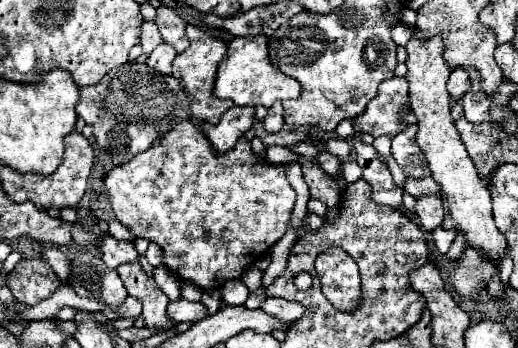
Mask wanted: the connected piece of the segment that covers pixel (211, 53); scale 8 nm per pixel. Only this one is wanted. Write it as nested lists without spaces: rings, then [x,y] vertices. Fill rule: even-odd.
[[[188,24],[186,36],[190,38],[190,46],[182,54],[176,56],[174,68],[172,68],[172,76],[176,80],[180,80],[180,84],[184,86],[184,92],[192,100],[192,116],[198,118],[198,120],[208,120],[208,122],[216,124],[216,122],[220,122],[220,116],[226,110],[234,108],[232,102],[224,102],[224,100],[220,100],[220,98],[216,98],[212,94],[212,86],[214,86],[218,64],[220,64],[220,60],[226,54],[226,44],[224,44],[224,40],[212,36],[206,28],[200,28],[200,26],[194,26],[194,24]]]

